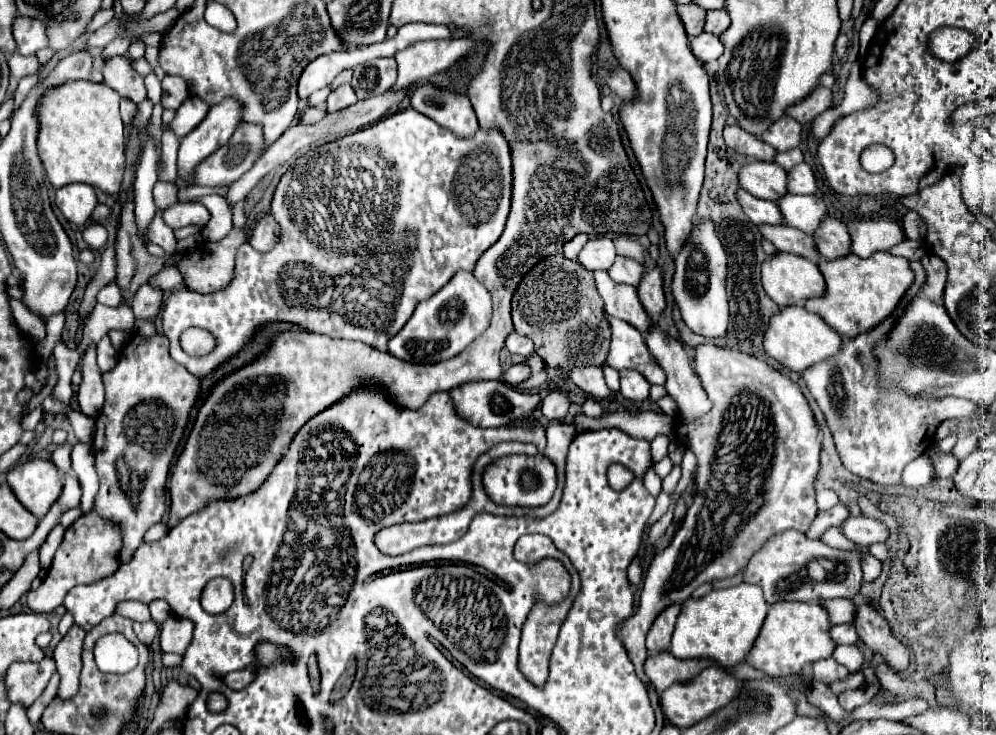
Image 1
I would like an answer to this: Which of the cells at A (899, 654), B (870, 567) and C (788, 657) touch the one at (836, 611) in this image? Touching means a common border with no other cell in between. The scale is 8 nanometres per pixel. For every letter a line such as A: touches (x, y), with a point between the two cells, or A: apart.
A: touches (856, 611)
B: apart
C: touches (826, 612)

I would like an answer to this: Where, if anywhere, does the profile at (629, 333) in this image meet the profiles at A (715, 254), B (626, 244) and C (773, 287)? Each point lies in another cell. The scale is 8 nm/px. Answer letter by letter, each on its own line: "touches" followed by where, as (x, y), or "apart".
A: apart
B: apart
C: apart

